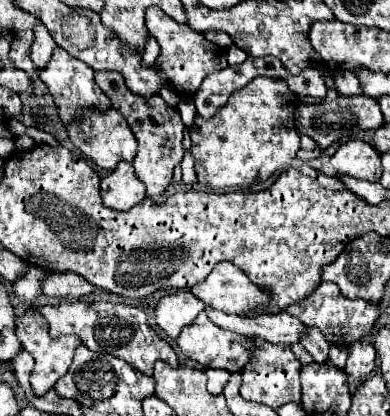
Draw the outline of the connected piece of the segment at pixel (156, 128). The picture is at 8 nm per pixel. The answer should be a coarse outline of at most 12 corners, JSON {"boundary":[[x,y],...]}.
{"boundary":[[120,73],[96,85],[138,141],[146,195],[164,193],[184,157],[184,123],[160,95],[132,97]]}

